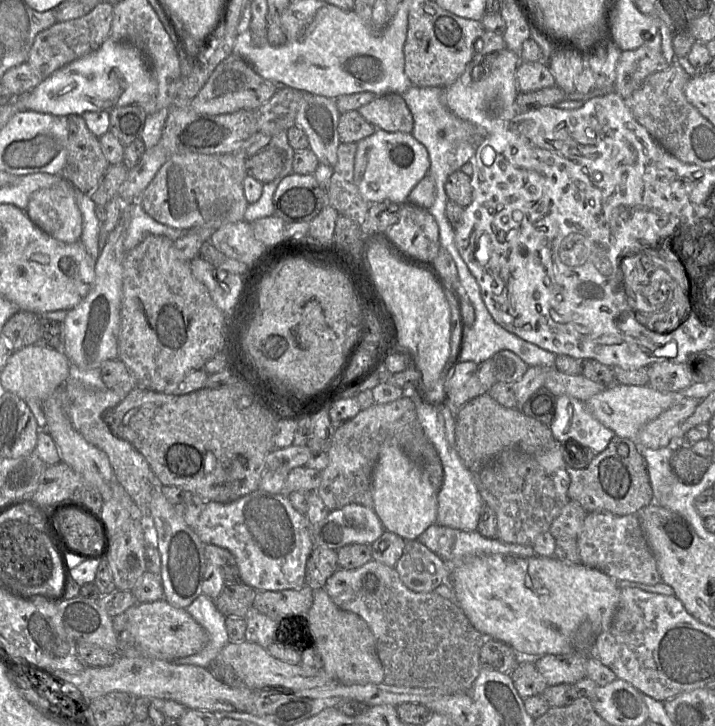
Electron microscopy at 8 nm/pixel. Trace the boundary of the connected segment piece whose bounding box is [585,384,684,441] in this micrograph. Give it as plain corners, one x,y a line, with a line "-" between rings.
615,384
607,386
605,390
585,401
585,405
593,416
615,435
636,441
637,434
647,423
682,398
682,392
661,392
649,384

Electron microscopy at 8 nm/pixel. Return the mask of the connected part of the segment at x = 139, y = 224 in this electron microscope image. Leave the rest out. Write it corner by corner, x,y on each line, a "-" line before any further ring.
140,201
132,207
131,219
123,232
123,248
127,252
150,235
163,235
176,241
187,230
180,230
155,221
143,209

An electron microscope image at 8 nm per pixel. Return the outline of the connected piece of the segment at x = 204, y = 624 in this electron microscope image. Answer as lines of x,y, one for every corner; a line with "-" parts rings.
204,594
198,596
186,611
205,630
208,643
199,653
173,660
173,662
206,668
229,642
225,627
226,617
217,609
214,600

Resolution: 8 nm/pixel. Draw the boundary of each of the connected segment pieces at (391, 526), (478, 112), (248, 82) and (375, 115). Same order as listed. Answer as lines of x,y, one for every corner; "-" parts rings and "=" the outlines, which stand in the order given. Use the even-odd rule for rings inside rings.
384,444
373,471
372,495
374,511
385,530
405,540
417,539
436,523
438,491
433,487
425,469
415,466
398,444
=
505,48
484,57
475,57
456,82
445,88
446,105
461,120
467,121
486,134
500,132
519,112
516,70
520,56
=
230,55
215,67
203,87
192,99
191,107
197,113
204,115
227,114
239,110
256,110
267,103
273,97
279,87
285,86
279,86
269,80
264,79
250,64
246,63
238,56
=
399,94
377,96
357,111
376,129
386,132
411,133
414,127
412,114

